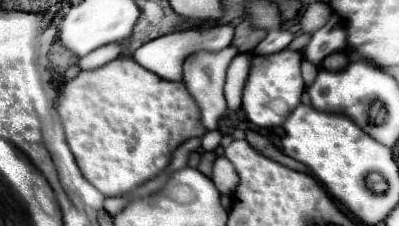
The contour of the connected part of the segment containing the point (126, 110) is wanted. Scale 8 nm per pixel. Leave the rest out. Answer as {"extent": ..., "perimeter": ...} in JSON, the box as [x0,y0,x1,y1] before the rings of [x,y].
{"extent":[58,55,206,197],"perimeter":[[[130,55],[118,57],[104,67],[80,71],[74,81],[68,81],[62,89],[62,107],[58,105],[62,125],[66,131],[66,141],[76,157],[82,175],[104,195],[104,197],[124,197],[130,195],[142,183],[160,175],[176,147],[192,137],[202,137],[206,131],[200,127],[200,111],[192,103],[192,95],[184,83],[172,83],[160,79],[156,73],[140,67]]]}

